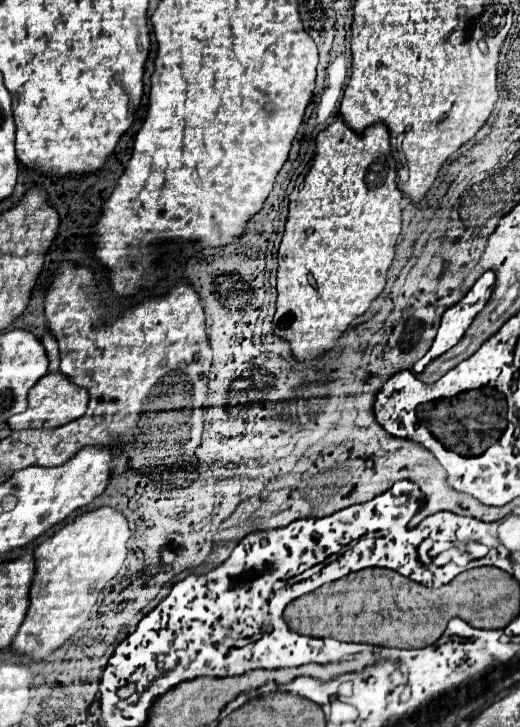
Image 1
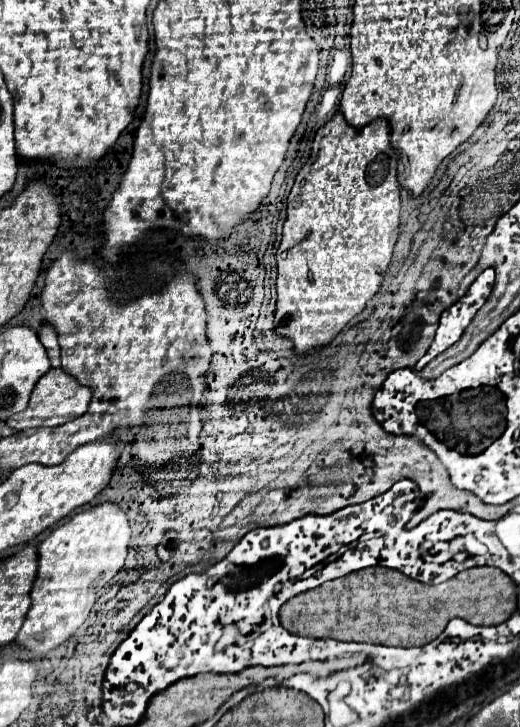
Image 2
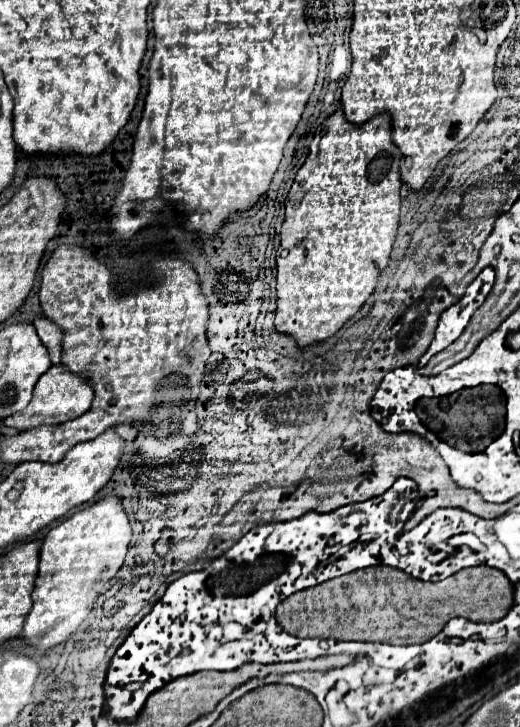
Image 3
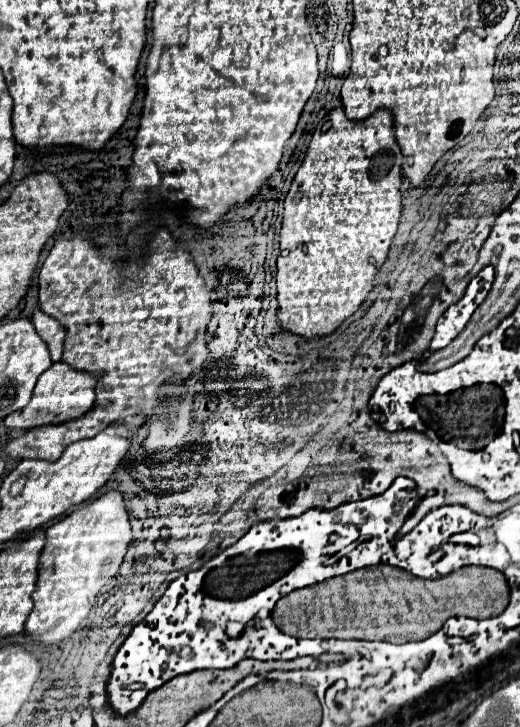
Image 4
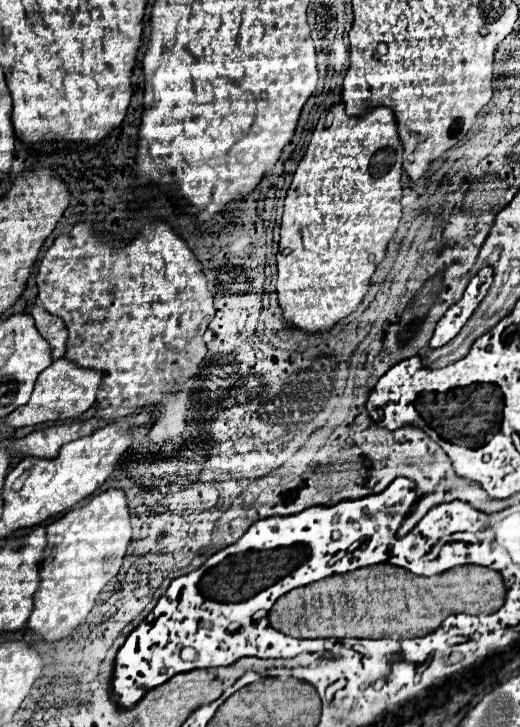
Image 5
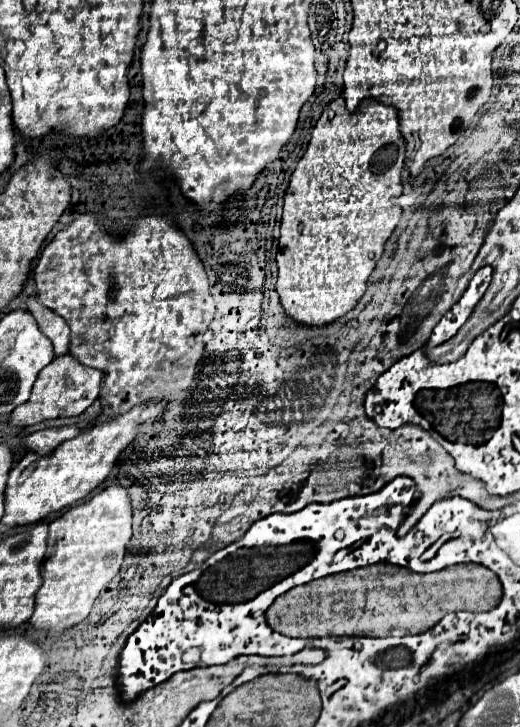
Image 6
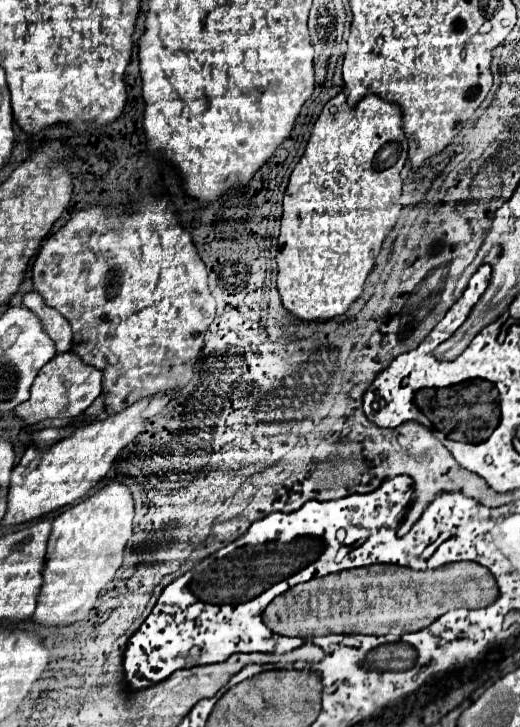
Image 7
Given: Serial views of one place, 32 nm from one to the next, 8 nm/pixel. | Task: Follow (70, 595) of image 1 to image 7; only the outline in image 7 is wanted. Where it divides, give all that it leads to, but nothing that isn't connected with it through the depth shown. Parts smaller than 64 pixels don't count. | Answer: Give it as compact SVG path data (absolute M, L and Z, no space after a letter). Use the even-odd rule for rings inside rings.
M108 482L90 498L56 516L42 572L44 586L38 596L38 608L32 616L36 622L46 626L64 626L86 618L98 598L98 592L114 578L122 564L124 548L132 536L132 520L134 498L130 488L122 482ZM54 616L58 618L58 624L54 624Z

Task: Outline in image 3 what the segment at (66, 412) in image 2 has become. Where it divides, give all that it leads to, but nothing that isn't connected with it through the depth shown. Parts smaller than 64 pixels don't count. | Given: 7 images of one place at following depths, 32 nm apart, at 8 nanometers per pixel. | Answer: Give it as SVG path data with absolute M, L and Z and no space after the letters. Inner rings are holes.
M56 364L46 374L42 374L40 380L36 382L30 404L22 412L8 416L4 420L4 424L12 426L16 430L28 430L28 428L36 428L42 424L64 424L64 422L74 420L74 418L82 416L84 412L88 412L92 406L92 400L94 400L92 384L88 380L84 380L82 376L70 372L64 364Z

